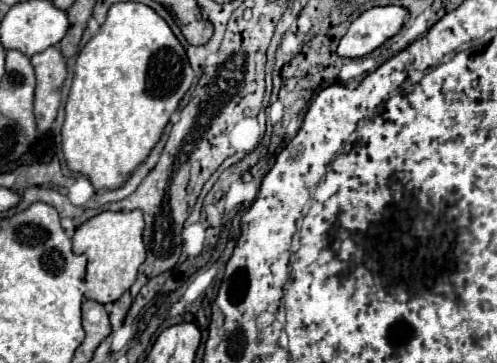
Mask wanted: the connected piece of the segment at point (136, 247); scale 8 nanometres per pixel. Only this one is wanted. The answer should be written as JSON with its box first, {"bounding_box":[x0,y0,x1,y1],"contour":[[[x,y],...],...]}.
{"bounding_box":[72,210,146,304],"contour":[[[132,210],[132,212],[102,212],[88,222],[84,222],[74,238],[72,238],[72,248],[74,254],[84,254],[88,258],[88,268],[86,268],[86,298],[96,300],[100,304],[116,302],[134,282],[140,264],[146,258],[146,248],[142,242],[142,212]]]}

